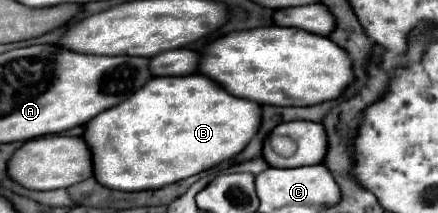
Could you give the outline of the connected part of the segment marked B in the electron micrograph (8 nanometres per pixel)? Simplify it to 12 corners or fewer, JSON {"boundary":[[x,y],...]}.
{"boundary":[[155,77],[85,125],[95,179],[161,189],[235,157],[261,105]]}

